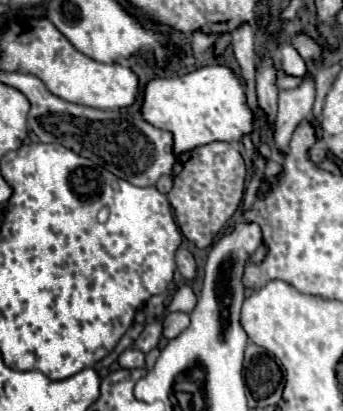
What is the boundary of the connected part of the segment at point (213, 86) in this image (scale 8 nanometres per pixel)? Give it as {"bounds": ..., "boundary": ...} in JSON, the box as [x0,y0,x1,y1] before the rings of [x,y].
{"bounds":[141,66,253,154],"boundary":[[[203,66],[175,78],[153,78],[145,86],[141,116],[149,124],[173,132],[175,154],[215,140],[241,140],[253,128],[253,112],[247,106],[241,78],[225,66]]]}

